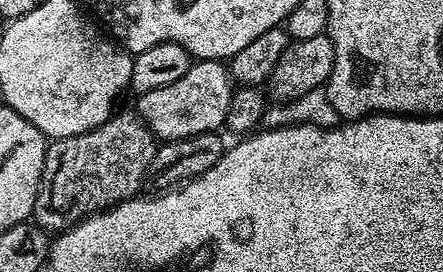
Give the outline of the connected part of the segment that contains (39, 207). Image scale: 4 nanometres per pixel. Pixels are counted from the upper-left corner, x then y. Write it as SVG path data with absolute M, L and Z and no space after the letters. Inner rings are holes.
M131 109L122 110L90 132L48 142L42 180L32 209L35 225L52 232L63 232L81 218L99 214L109 206L141 193L140 185L149 177L148 169L158 142L139 114Z

